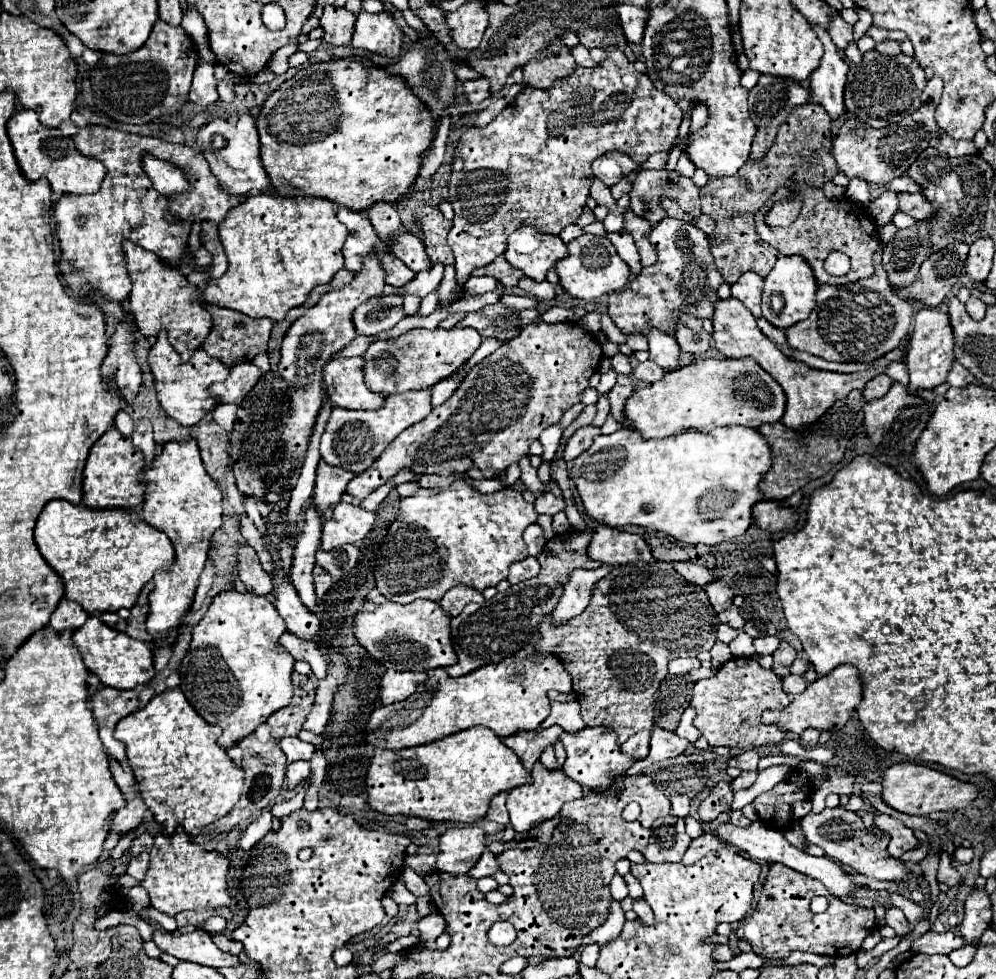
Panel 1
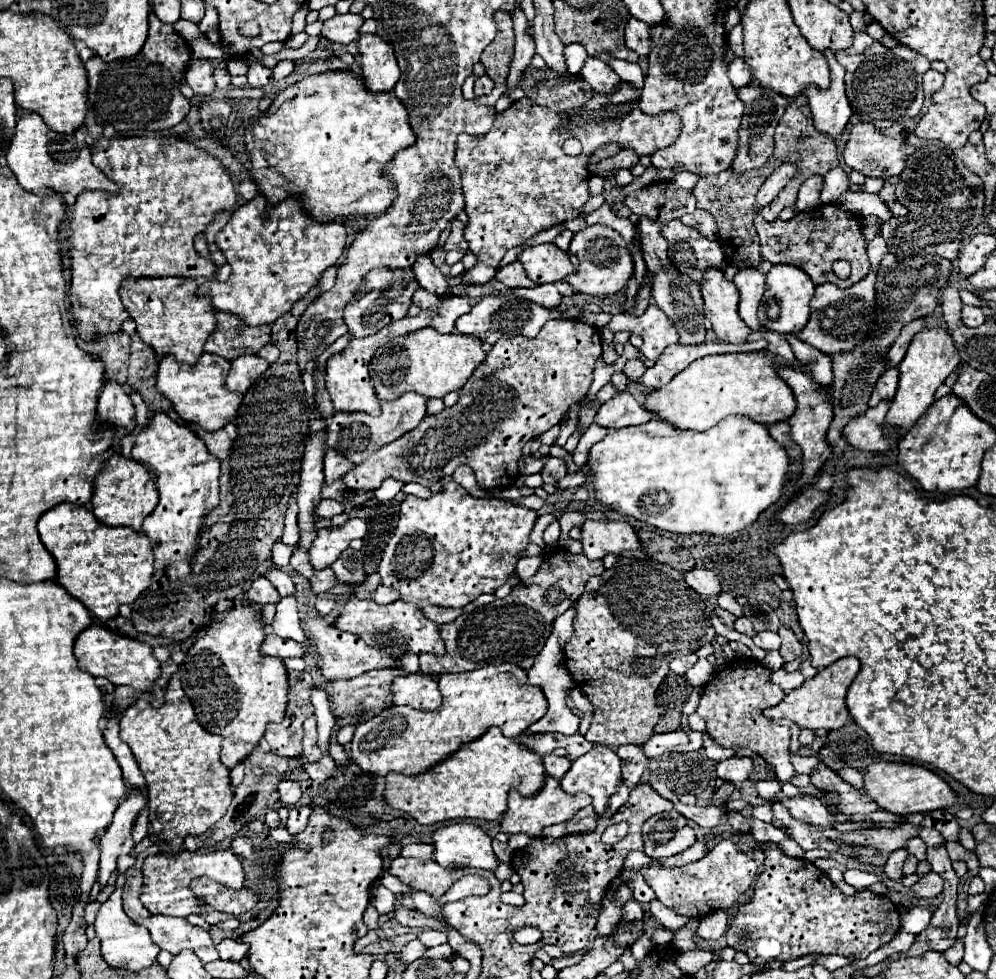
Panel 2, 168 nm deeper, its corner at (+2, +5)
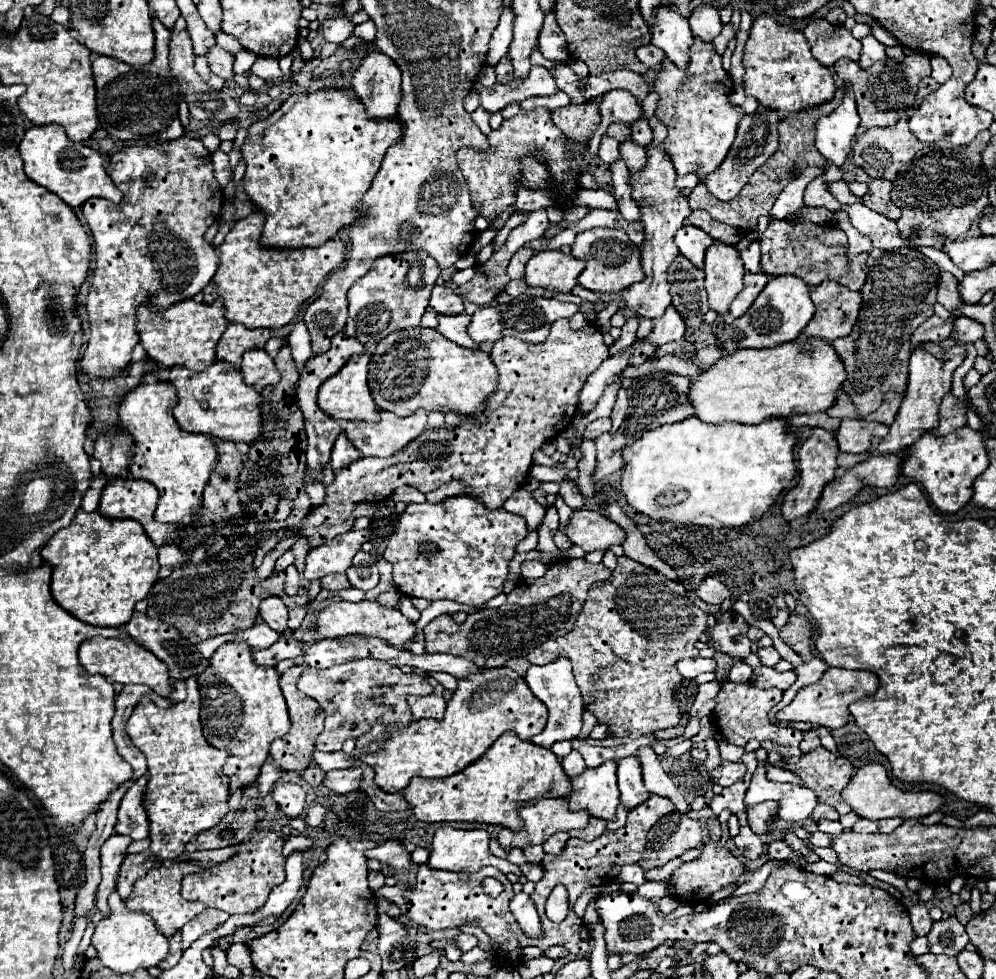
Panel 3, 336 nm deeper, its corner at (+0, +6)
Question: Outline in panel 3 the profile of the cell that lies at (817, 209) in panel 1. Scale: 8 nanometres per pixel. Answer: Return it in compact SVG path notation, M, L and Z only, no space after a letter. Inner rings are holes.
M770 220L768 228L760 238L760 248L762 248L762 272L770 276L792 274L802 278L808 286L818 286L830 278L850 290L860 290L866 280L868 254L858 254L852 260L848 260L846 258L848 238L842 230L834 226L822 228L812 222Z

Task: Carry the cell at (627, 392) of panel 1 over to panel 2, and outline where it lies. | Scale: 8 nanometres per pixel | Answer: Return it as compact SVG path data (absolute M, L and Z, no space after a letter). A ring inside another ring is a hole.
M618 391L598 409L594 423L602 427L628 427L646 423L650 419L654 419L654 413L646 411L628 391Z

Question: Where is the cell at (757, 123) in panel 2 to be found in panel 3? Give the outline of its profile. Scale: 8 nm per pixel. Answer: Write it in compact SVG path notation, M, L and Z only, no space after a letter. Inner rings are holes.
M762 106L754 112L742 118L740 126L738 126L738 134L736 140L726 156L726 160L708 176L704 176L704 184L710 190L712 196L716 196L718 200L732 200L734 196L740 194L740 190L744 188L744 184L748 182L748 178L754 174L754 170L758 170L778 148L778 112L772 110L762 110Z

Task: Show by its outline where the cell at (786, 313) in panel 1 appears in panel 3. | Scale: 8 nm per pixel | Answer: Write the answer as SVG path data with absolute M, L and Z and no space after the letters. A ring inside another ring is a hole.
M774 276L758 294L758 300L754 300L746 316L734 318L730 324L718 324L714 328L716 344L724 354L732 354L738 348L772 348L776 344L792 342L812 316L814 304L810 300L810 286L796 276Z

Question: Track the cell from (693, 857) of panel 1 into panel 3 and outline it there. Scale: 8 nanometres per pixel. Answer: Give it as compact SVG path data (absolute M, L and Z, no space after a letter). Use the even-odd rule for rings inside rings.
M674 858L674 860L670 860L668 864L664 864L662 868L648 870L648 872L644 874L644 878L650 880L650 882L666 882L666 880L670 880L670 876L674 874L674 870L676 870L680 864L682 864L682 860L680 860L680 858Z

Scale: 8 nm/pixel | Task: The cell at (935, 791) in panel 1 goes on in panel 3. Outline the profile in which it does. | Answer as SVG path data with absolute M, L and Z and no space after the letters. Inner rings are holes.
M866 764L866 766L858 768L856 774L852 776L852 780L848 782L848 786L842 790L842 796L860 818L868 818L868 820L924 818L924 816L936 812L938 806L944 802L944 798L936 792L908 792L908 790L896 788L892 784L886 768L880 764Z

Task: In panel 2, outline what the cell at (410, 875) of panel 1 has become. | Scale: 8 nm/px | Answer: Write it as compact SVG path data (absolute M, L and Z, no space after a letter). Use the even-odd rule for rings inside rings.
M385 872L380 879L381 883L394 894L411 894L413 889L402 883L397 877Z

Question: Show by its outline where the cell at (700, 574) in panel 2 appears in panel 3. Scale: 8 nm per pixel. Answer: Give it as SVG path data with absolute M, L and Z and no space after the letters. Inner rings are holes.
M708 576L698 588L698 598L706 604L722 604L726 598L730 598L730 590L718 578Z

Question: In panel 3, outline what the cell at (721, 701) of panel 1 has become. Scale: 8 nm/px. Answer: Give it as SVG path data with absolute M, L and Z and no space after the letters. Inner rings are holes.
M732 682L722 684L722 690L716 698L716 708L714 708L714 718L718 724L720 736L738 746L744 746L750 738L756 738L760 742L774 740L782 746L798 746L802 740L802 732L798 732L794 728L780 728L780 726L772 724L772 720L770 720L772 710L780 700L782 700L782 692L776 688L758 690L758 688L750 686L748 682L746 684L732 684Z

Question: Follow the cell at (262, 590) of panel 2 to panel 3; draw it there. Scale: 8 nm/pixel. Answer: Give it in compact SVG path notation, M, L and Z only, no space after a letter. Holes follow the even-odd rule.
M270 596L270 598L262 600L260 616L278 634L282 634L288 628L288 608L282 604L282 600L278 596Z

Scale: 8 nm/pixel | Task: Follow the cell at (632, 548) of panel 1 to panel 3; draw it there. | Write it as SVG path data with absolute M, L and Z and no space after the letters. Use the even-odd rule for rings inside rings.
M574 510L566 526L566 536L572 544L582 546L586 552L608 550L614 544L622 544L624 530L594 510Z

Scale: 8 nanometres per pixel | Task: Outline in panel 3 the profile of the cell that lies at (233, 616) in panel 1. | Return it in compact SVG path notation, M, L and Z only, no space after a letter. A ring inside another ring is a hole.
M228 642L222 644L214 656L210 658L210 666L204 670L204 674L198 676L198 686L202 694L202 730L208 744L214 748L226 750L228 760L224 764L224 774L230 778L230 792L238 788L246 788L254 784L254 780L260 774L262 764L270 756L270 744L276 738L282 738L290 730L290 718L286 700L282 696L282 690L278 688L278 672L276 668L260 668L252 662L252 650L244 642Z

